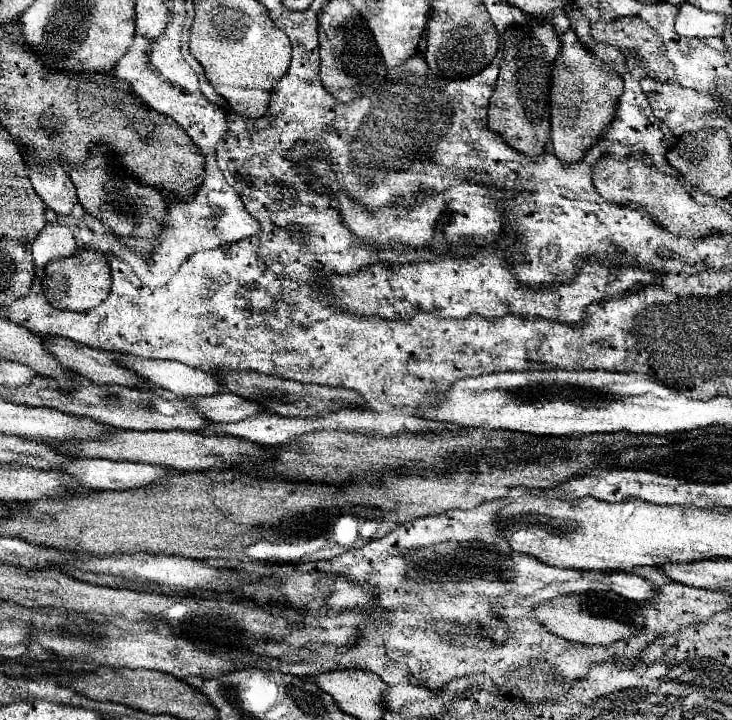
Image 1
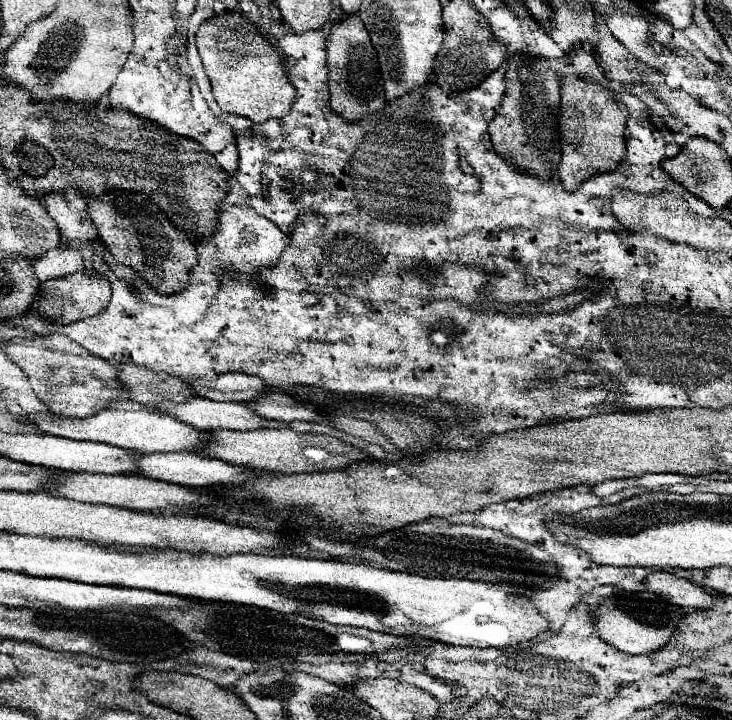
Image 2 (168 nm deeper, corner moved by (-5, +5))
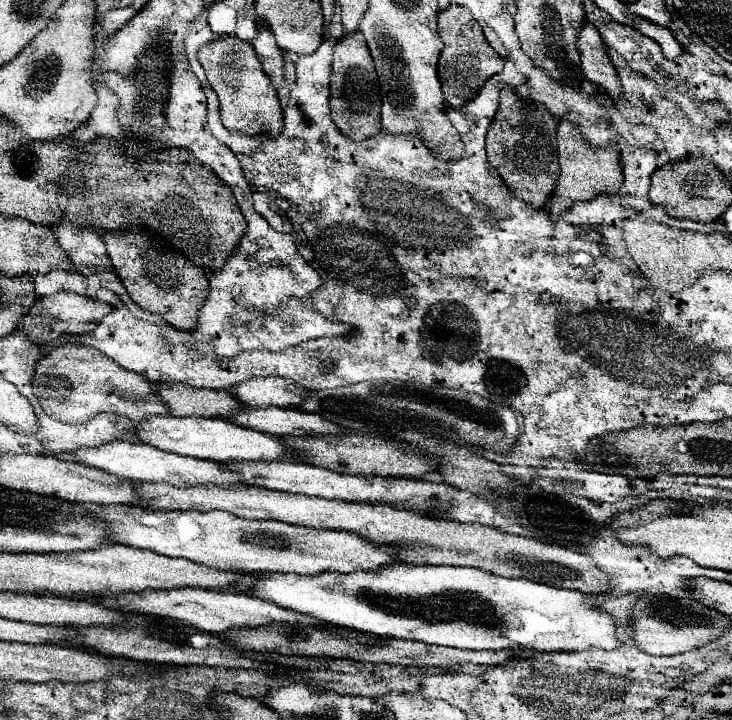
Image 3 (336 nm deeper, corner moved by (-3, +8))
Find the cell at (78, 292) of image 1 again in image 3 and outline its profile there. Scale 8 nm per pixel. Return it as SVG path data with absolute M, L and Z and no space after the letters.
M57 292L47 298L35 298L29 314L25 314L25 318L21 318L19 328L27 334L27 338L35 346L45 346L45 344L51 344L61 334L91 334L97 328L97 324L101 322L101 318L109 312L111 312L111 308L99 300L83 298L73 292Z

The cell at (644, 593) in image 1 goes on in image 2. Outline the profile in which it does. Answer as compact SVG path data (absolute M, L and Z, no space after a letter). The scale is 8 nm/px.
M655 571L651 573L651 577L647 577L647 581L643 581L643 585L663 597L665 601L671 601L673 605L679 607L687 607L687 609L707 609L713 605L713 595L711 591L705 591L701 585L695 585L689 579L683 577L675 577L667 571Z

